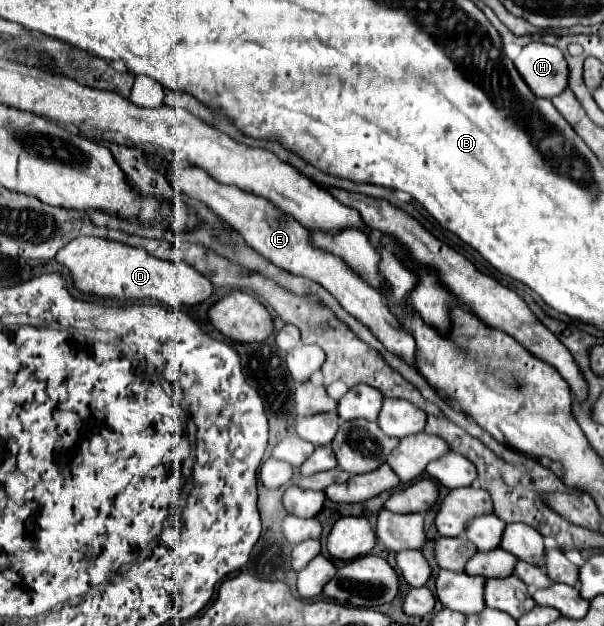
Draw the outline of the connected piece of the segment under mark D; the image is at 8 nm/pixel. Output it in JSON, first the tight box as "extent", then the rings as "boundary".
{"extent":[55,236,213,310],"boundary":[[[79,236],[65,248],[61,248],[55,258],[69,268],[75,288],[79,288],[81,292],[99,294],[103,298],[115,298],[119,302],[149,298],[167,304],[173,310],[183,310],[183,306],[189,308],[199,302],[205,302],[213,292],[213,284],[193,266],[185,262],[161,260],[151,256],[143,248],[127,246],[123,242],[107,238]]]}

